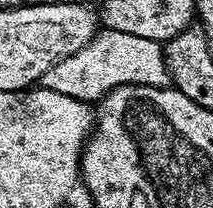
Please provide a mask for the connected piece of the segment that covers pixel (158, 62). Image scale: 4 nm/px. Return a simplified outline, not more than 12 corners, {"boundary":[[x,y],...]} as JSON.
{"boundary":[[103,29],[41,83],[94,104],[168,86],[160,43]]}

